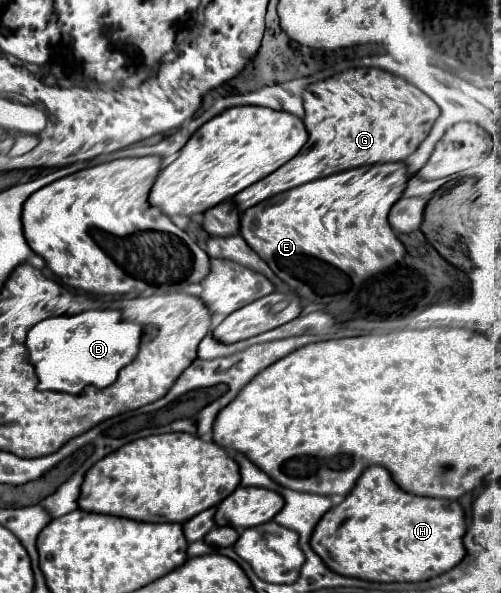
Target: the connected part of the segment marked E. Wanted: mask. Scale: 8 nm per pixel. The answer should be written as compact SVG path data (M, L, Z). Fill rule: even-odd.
M405 163L365 165L359 169L341 171L339 175L305 183L247 209L241 215L241 235L271 267L271 271L301 297L303 303L315 303L315 297L337 295L349 291L351 287L359 287L369 277L387 271L405 257L405 247L391 229L387 215L389 209L401 199L407 181L409 173Z

